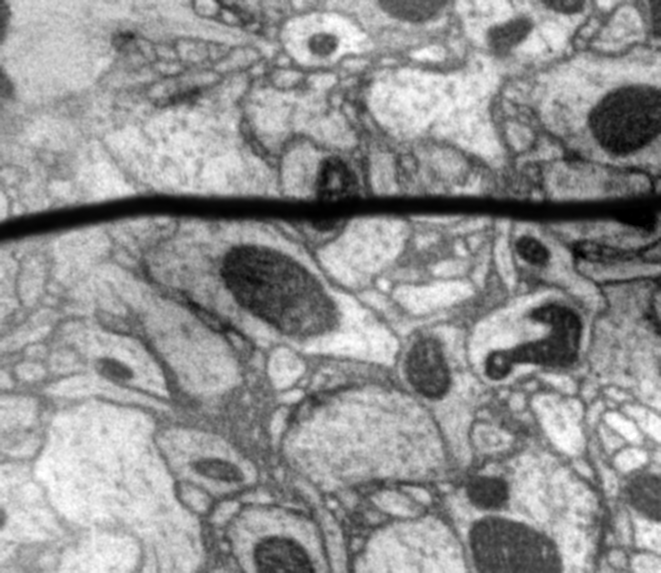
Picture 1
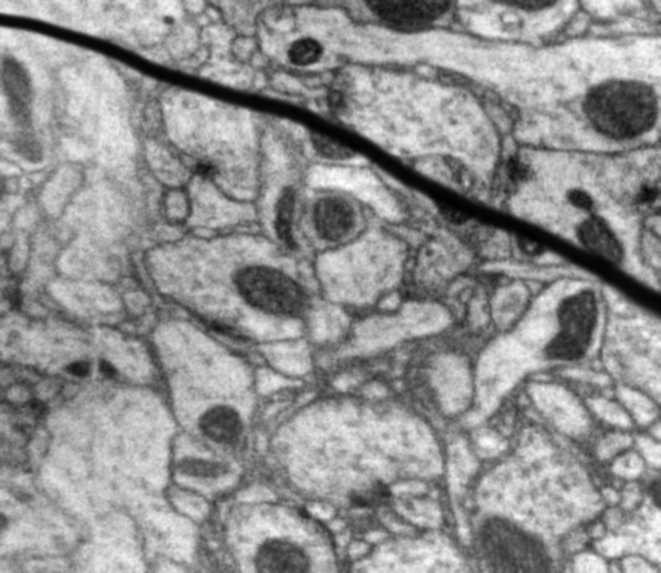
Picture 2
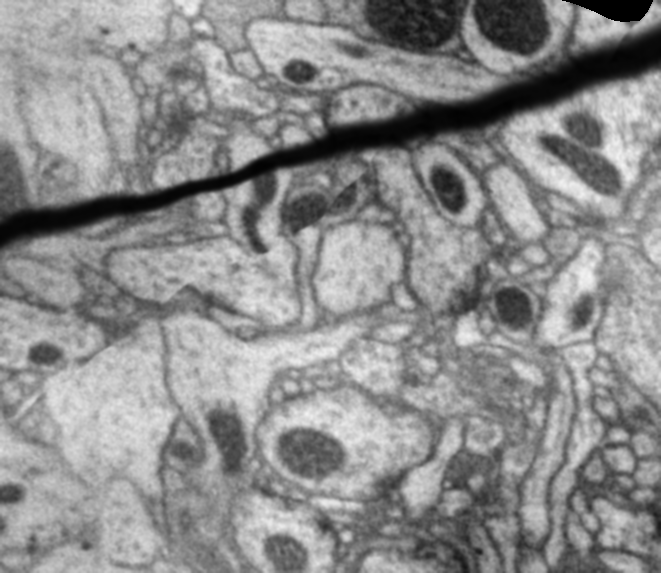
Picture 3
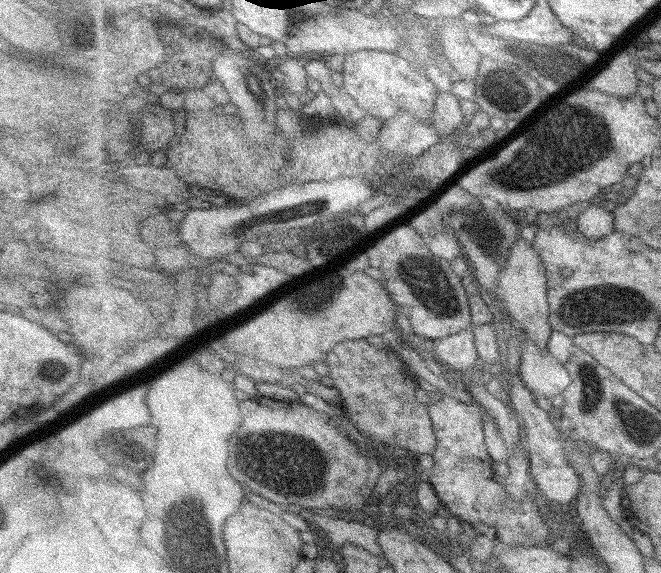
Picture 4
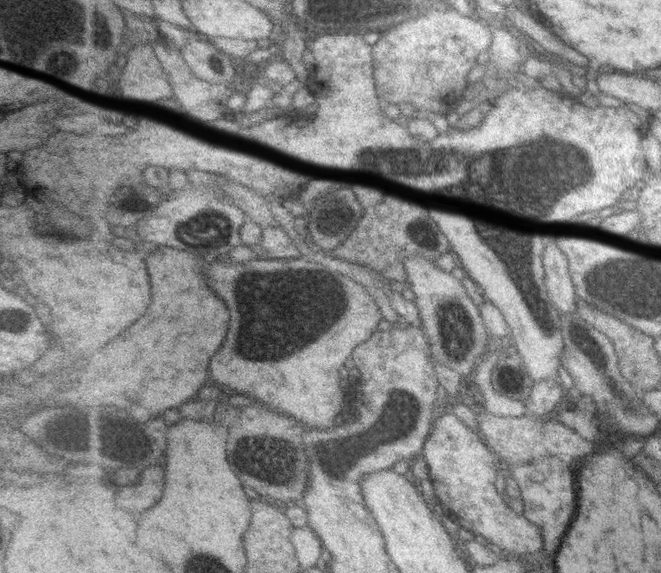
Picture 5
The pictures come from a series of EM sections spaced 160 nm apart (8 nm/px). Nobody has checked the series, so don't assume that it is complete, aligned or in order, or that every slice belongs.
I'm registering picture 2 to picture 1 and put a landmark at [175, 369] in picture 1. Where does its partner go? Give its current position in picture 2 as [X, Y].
[180, 372]

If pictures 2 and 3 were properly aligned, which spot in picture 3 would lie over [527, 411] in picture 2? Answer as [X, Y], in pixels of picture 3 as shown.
[531, 403]

